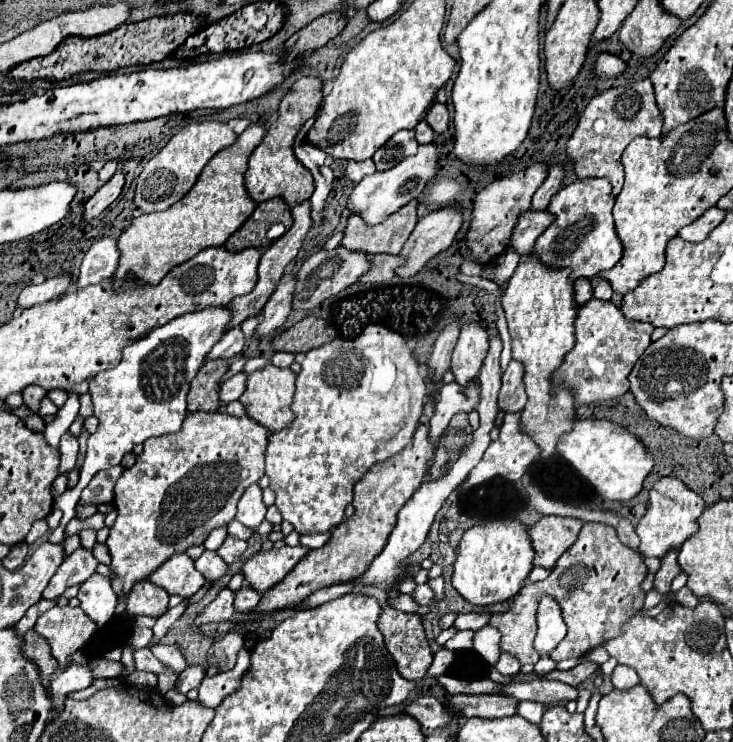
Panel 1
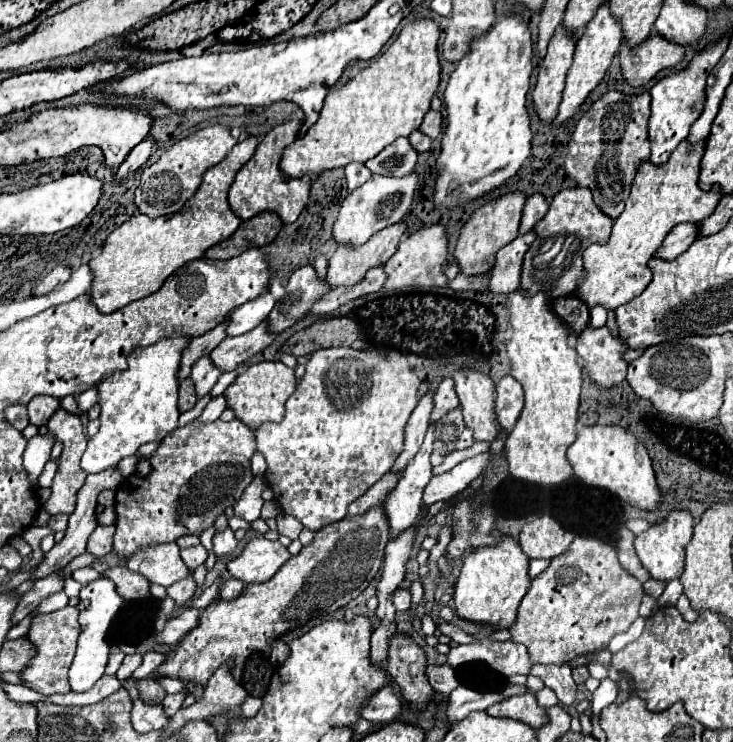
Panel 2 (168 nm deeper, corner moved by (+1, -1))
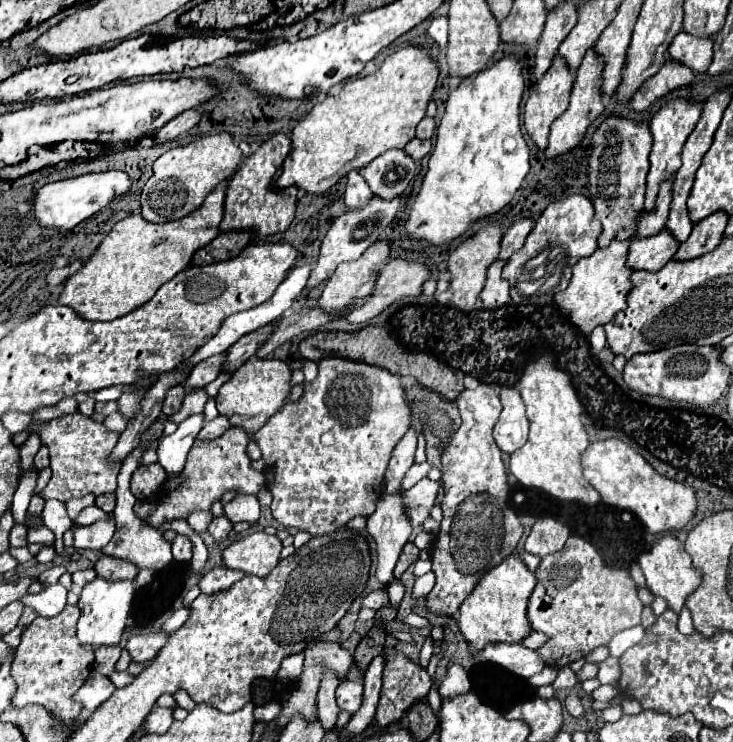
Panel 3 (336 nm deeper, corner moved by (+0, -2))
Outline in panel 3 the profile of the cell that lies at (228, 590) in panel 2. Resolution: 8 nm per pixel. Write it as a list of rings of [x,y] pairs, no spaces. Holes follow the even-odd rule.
[[[213,568],[209,572],[203,574],[203,578],[199,580],[201,592],[203,594],[217,594],[223,592],[227,588],[231,588],[235,582],[239,582],[245,574],[239,570],[231,570],[231,568]]]

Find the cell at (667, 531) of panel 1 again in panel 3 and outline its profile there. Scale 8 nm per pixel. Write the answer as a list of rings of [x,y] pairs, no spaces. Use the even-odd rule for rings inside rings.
[[[663,536],[663,538],[659,538],[659,542],[649,552],[643,552],[639,556],[639,566],[641,566],[643,574],[645,574],[647,588],[653,592],[653,596],[665,598],[667,606],[675,614],[681,612],[681,608],[685,606],[687,598],[693,594],[693,590],[703,580],[701,578],[703,572],[695,570],[693,562],[691,562],[691,556],[683,548],[683,542],[679,538],[675,538],[675,536]]]

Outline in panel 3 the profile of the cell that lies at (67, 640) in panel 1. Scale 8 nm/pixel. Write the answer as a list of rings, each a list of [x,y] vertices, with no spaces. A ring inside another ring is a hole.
[[[65,606],[61,614],[53,618],[37,616],[23,632],[21,644],[15,652],[11,678],[17,684],[17,690],[11,698],[11,708],[23,708],[27,704],[39,704],[59,718],[65,726],[71,726],[81,716],[81,704],[73,700],[73,694],[85,684],[93,670],[95,654],[91,648],[85,648],[77,638],[77,620],[79,608]]]

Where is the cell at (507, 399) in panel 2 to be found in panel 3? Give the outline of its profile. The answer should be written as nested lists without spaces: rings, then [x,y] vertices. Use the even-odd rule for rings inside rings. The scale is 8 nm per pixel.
[[[503,386],[501,404],[503,412],[493,428],[493,438],[501,452],[513,454],[517,448],[521,448],[527,442],[529,420],[525,416],[525,406],[517,388]]]

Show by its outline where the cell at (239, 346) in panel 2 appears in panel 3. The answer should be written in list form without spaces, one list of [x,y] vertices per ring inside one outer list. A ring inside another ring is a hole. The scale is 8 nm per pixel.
[[[217,354],[217,356],[211,356],[211,358],[203,360],[201,364],[197,364],[197,366],[191,370],[187,382],[183,384],[185,390],[191,392],[191,390],[203,388],[203,386],[207,386],[209,382],[213,382],[213,380],[219,376],[219,372],[221,372],[223,360],[225,360],[225,354]]]

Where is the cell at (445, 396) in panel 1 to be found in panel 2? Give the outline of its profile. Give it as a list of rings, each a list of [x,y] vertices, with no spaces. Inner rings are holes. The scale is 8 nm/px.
[[[432,423],[428,427],[426,439],[416,453],[416,457],[410,461],[410,465],[402,471],[402,477],[396,485],[396,489],[386,497],[386,517],[390,523],[390,537],[398,535],[406,527],[410,527],[418,515],[418,509],[422,505],[422,489],[426,487],[426,481],[432,477],[432,465],[430,465],[430,453],[434,445],[434,433],[438,423]]]

